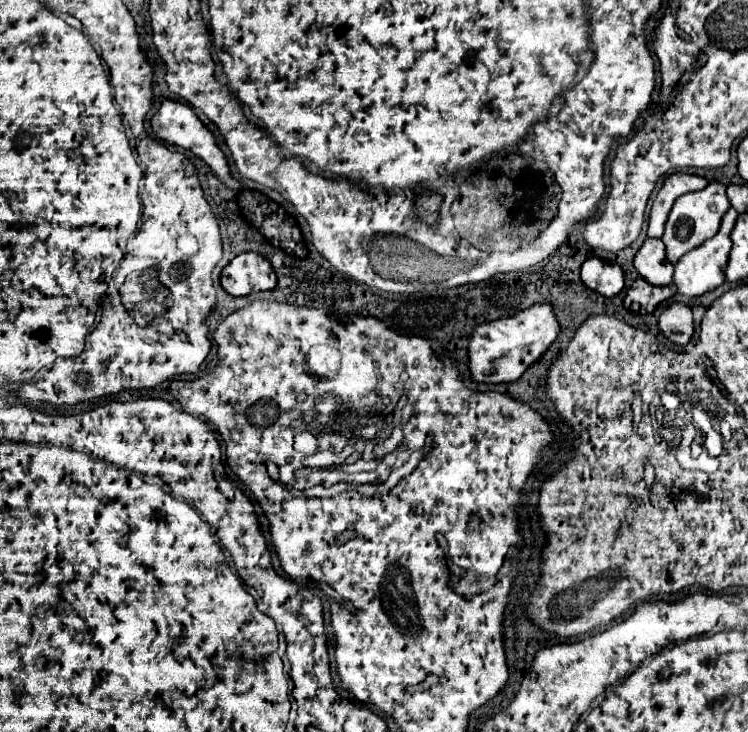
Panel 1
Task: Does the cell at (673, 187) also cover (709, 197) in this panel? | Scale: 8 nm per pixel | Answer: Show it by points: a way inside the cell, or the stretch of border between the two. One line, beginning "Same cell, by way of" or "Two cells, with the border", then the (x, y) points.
Two cells, with the border (661, 238), (664, 235), (665, 225), (675, 201), (684, 194), (703, 190), (709, 183)

